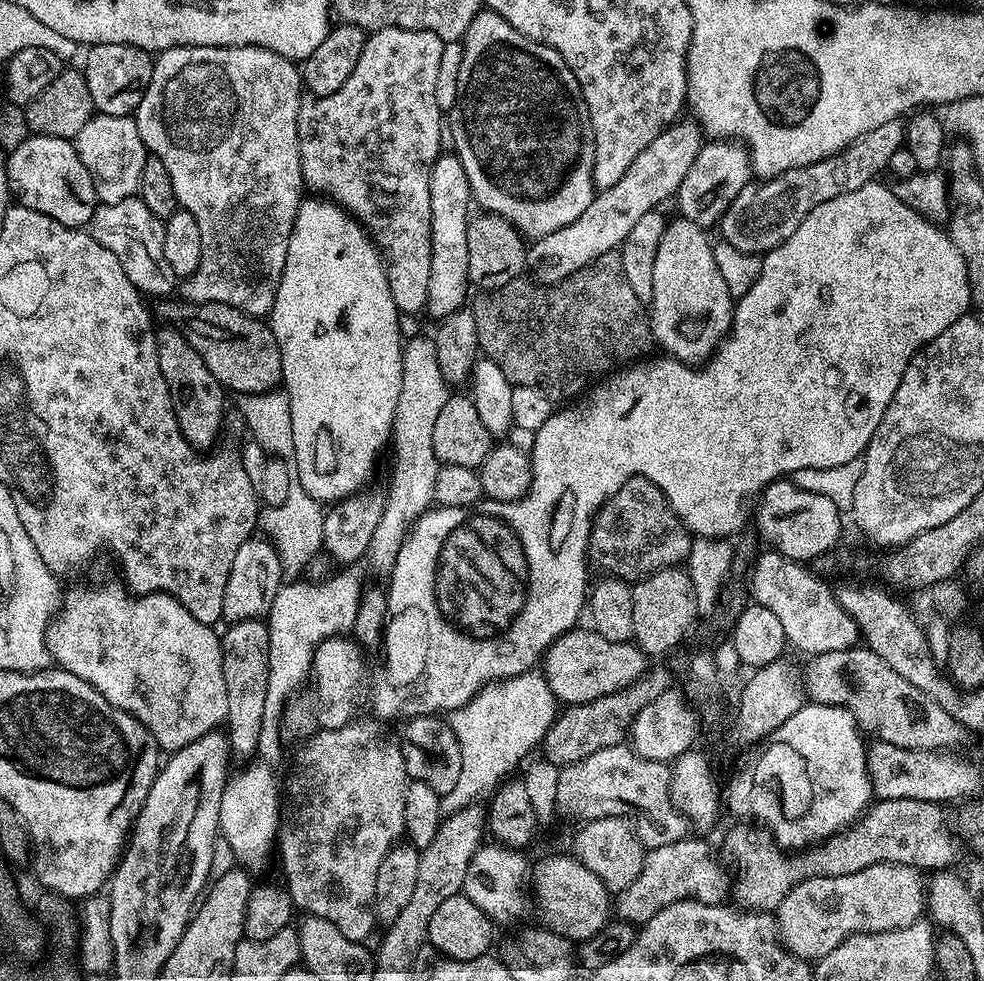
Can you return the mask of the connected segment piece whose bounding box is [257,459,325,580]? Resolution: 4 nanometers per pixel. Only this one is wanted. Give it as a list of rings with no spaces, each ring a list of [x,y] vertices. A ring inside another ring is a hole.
[[[296,459],[286,461],[290,474],[290,489],[286,501],[277,505],[261,507],[257,520],[257,529],[272,541],[279,555],[279,562],[287,579],[297,579],[299,574],[316,552],[323,547],[324,508],[312,495],[308,494],[297,478]]]

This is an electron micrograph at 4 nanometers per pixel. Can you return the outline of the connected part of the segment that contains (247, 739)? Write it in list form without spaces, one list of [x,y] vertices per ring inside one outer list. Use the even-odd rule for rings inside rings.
[[[263,619],[238,620],[227,625],[228,629],[220,636],[222,650],[222,678],[226,678],[226,702],[228,703],[228,719],[226,735],[233,753],[244,758],[257,755],[259,730],[262,727],[262,716],[266,705],[267,683],[270,675],[270,634],[267,623]]]

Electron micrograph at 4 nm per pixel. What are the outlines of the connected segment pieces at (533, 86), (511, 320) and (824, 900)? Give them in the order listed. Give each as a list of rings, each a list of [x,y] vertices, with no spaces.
[[[481,10],[473,18],[462,43],[462,70],[458,70],[458,94],[450,119],[454,154],[466,170],[473,201],[485,213],[508,220],[524,238],[539,238],[570,226],[598,191],[592,177],[596,135],[578,78],[554,49],[526,38],[491,10]]]
[[[619,251],[602,254],[594,263],[572,273],[560,284],[541,286],[528,280],[520,278],[492,291],[485,291],[470,304],[474,322],[478,326],[480,352],[496,361],[513,386],[534,386],[547,392],[553,401],[568,402],[579,397],[601,378],[631,365],[647,353],[644,351],[648,347],[653,347],[649,309],[645,301],[634,294],[626,279]]]
[[[875,864],[866,866],[854,874],[841,876],[815,876],[803,880],[782,898],[774,913],[780,942],[800,960],[815,962],[826,958],[834,946],[838,946],[855,932],[889,932],[915,924],[926,912],[926,880],[921,869],[905,864]]]

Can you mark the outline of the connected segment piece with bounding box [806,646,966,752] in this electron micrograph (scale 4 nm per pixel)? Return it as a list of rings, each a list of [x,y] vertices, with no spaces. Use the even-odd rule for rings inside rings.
[[[857,646],[846,650],[830,650],[826,654],[818,654],[813,657],[806,666],[806,692],[809,699],[817,704],[829,704],[830,706],[842,706],[854,714],[856,724],[861,733],[873,741],[881,740],[890,742],[890,746],[902,746],[906,750],[926,750],[938,752],[941,750],[956,750],[961,746],[966,729],[954,719],[942,706],[938,706],[918,686],[910,686],[878,654],[874,654],[867,646]]]

